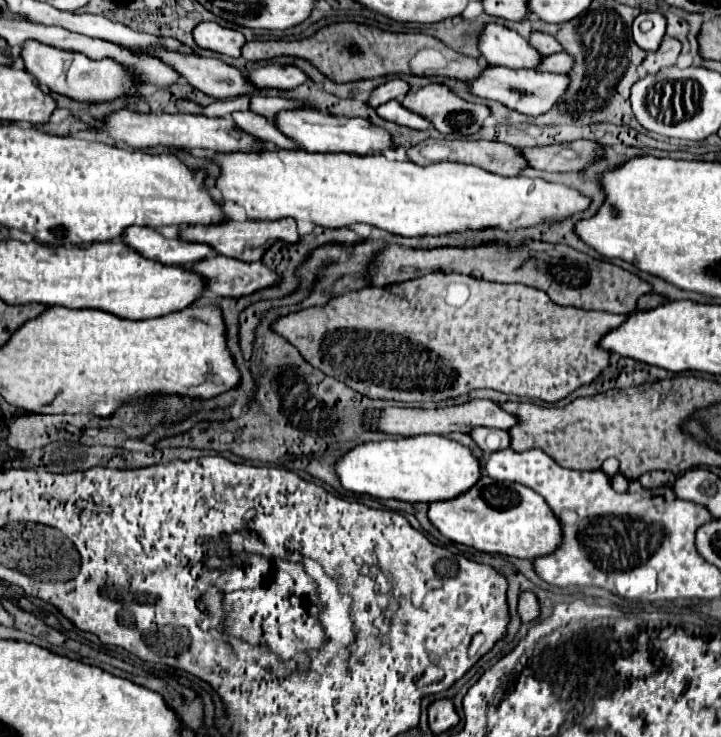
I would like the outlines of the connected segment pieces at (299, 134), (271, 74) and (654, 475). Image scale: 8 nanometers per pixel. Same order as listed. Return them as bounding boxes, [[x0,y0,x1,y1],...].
[[276,110,394,156],[246,64,306,90],[640,472,676,488]]

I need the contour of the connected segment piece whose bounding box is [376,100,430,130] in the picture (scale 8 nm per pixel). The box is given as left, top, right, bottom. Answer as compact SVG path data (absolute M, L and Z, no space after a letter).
M390 100L390 102L382 104L382 106L378 106L376 112L378 112L380 118L384 118L388 122L410 126L410 128L416 128L416 130L426 130L430 126L430 122L426 118L422 118L422 116L418 116L418 114L402 108L402 104L396 102L396 100Z

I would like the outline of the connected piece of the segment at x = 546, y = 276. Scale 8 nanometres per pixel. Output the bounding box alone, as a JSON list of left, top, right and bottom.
[372,242,652,314]

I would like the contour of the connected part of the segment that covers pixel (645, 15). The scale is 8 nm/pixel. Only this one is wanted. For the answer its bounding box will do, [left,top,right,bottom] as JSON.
[632,12,666,52]

